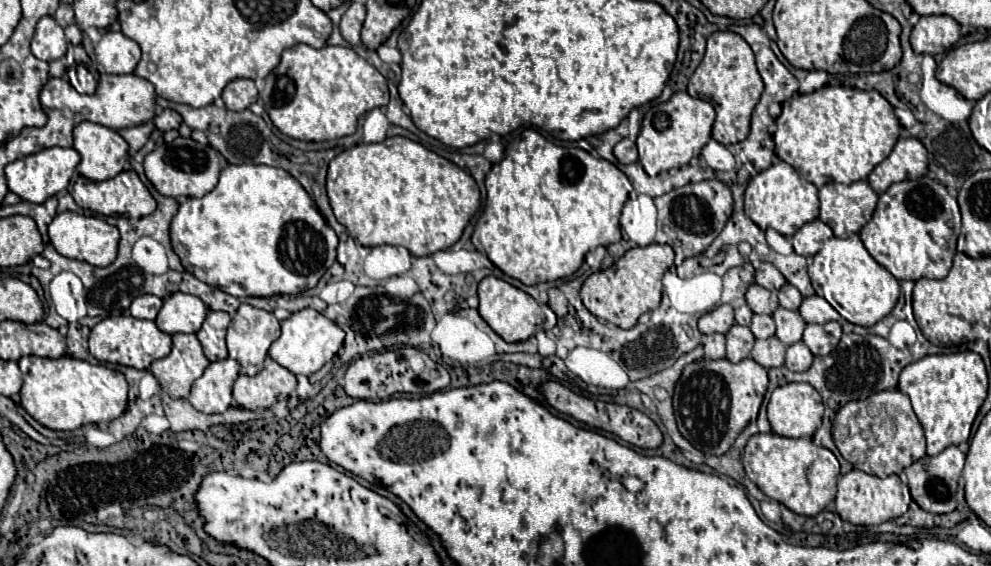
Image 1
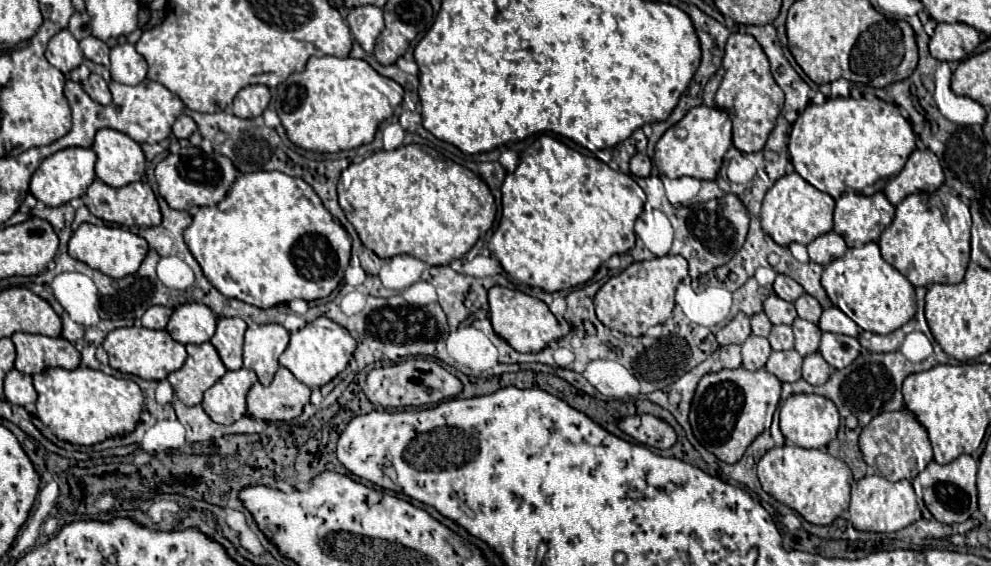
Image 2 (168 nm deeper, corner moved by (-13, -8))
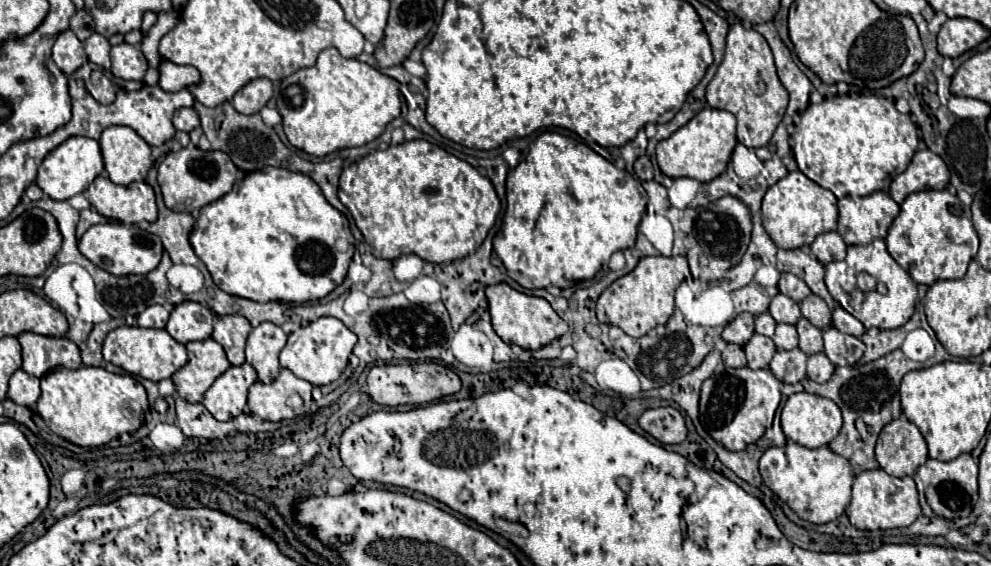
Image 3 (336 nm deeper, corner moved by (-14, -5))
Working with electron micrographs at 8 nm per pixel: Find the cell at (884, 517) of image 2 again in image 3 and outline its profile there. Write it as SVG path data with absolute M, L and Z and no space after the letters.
M882 469L864 471L854 479L852 503L848 507L848 519L856 529L894 529L908 527L920 517L922 510L918 503L918 491L912 477L892 477Z

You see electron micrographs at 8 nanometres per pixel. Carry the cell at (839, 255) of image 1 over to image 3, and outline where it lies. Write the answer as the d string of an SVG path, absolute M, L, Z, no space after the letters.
M874 239L868 245L850 245L842 261L826 265L826 287L830 295L850 313L856 315L866 329L896 329L902 327L916 307L916 285L910 275L892 259L884 239Z

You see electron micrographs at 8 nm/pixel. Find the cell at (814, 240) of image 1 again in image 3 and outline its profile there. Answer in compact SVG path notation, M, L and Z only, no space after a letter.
M836 231L818 235L816 241L810 245L810 249L816 255L816 259L824 265L830 263L830 261L846 257L846 243L842 241L842 237Z

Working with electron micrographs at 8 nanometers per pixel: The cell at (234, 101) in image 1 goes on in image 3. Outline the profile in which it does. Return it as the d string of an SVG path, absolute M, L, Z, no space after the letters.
M254 79L234 95L232 103L236 111L244 115L252 115L252 113L258 113L270 101L270 97L272 97L270 79Z

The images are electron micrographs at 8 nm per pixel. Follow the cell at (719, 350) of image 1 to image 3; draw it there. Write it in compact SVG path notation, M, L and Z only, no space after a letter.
M728 343L726 349L722 351L722 359L726 363L726 367L744 367L746 365L746 355L744 355L744 349L740 345L734 345L734 343Z

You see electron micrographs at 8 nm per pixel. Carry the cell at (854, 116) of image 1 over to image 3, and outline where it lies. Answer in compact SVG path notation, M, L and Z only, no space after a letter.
M853 93L825 98L820 105L810 105L796 125L790 139L798 169L824 189L830 189L838 199L846 195L870 195L874 191L888 191L892 179L906 171L910 159L918 149L918 127L910 119L896 111L894 101L873 94Z

